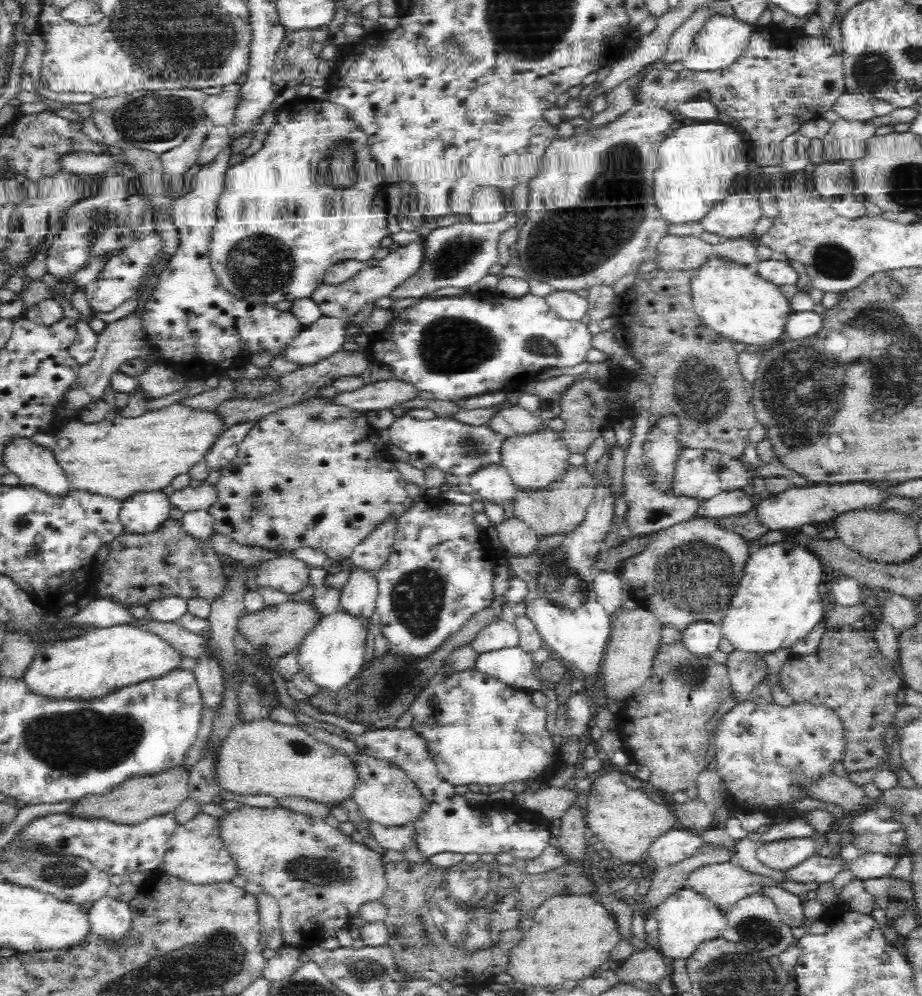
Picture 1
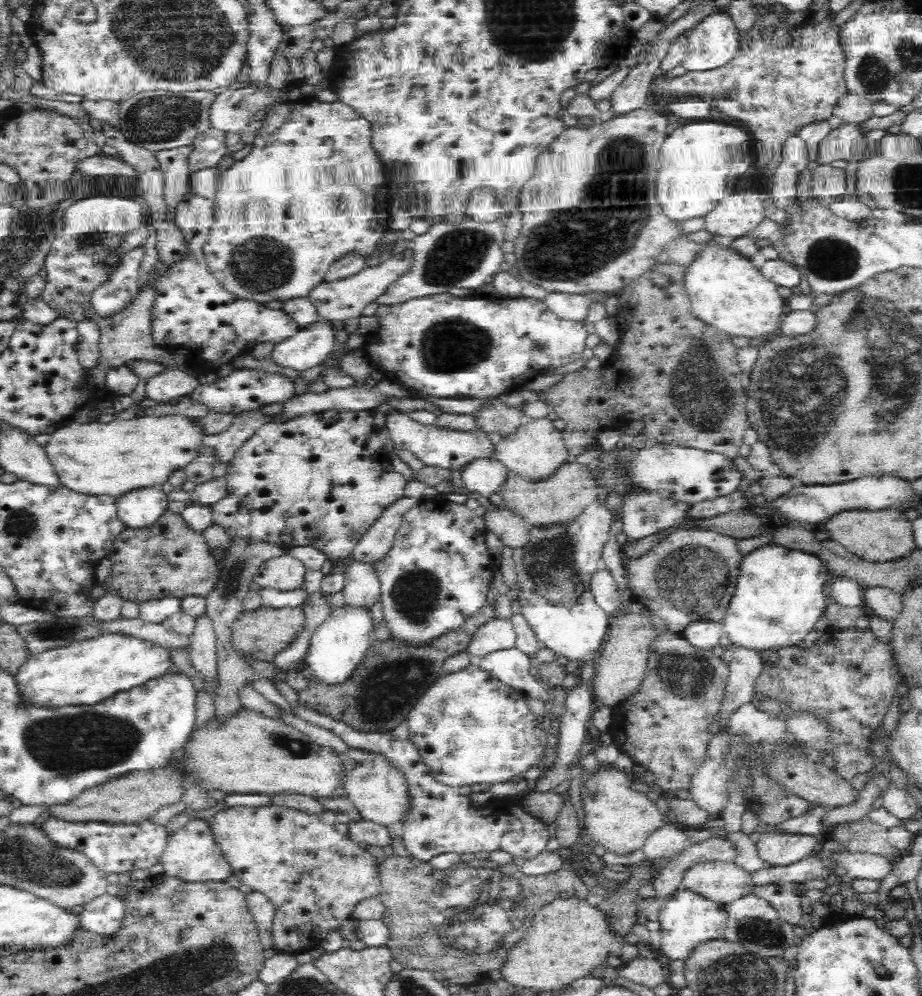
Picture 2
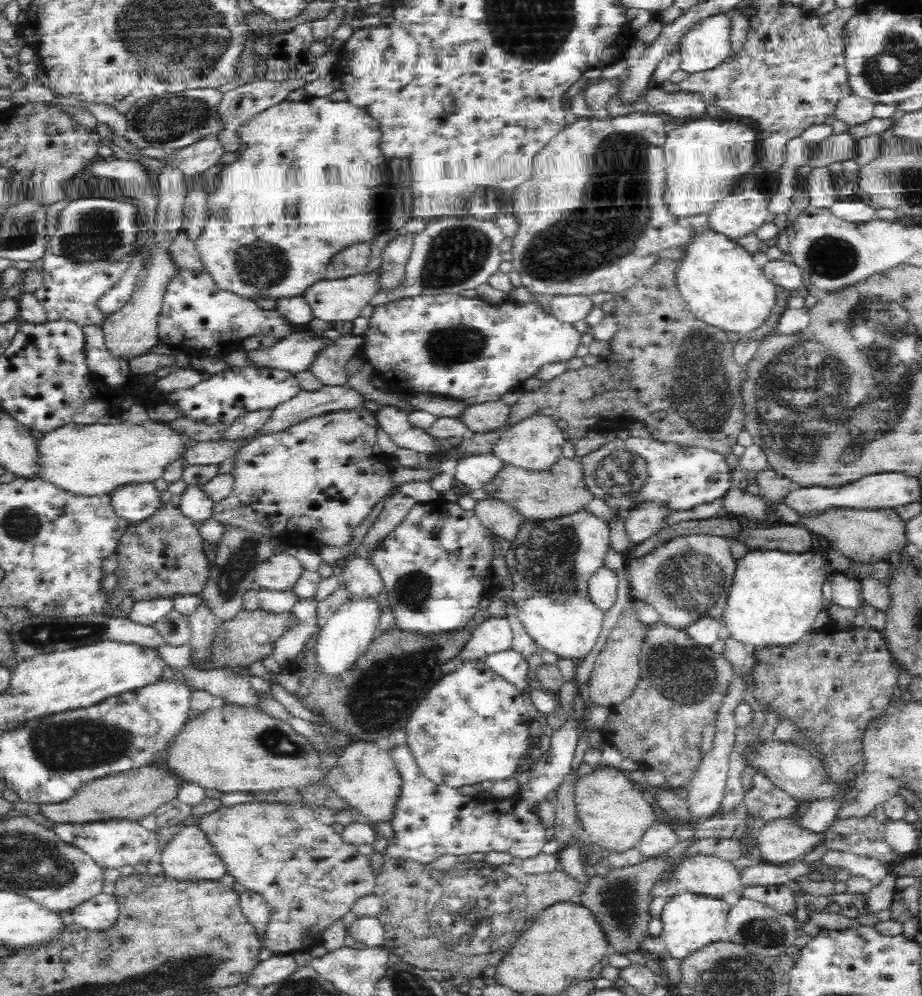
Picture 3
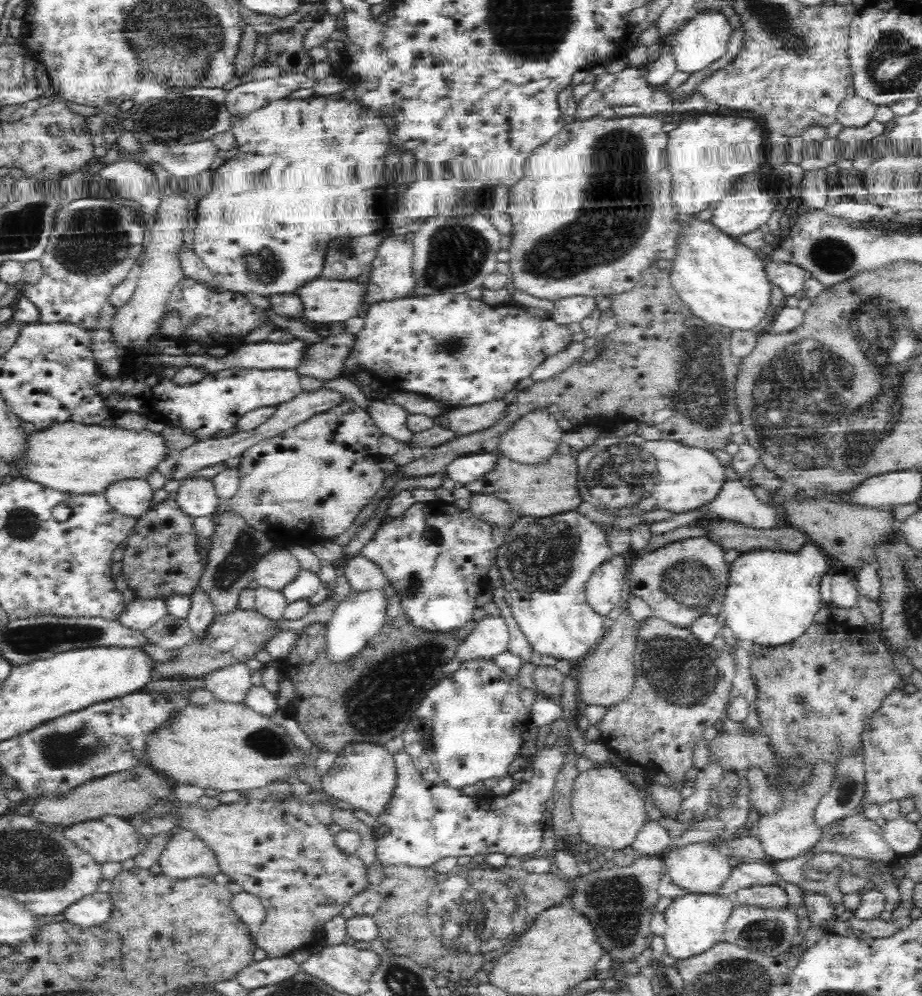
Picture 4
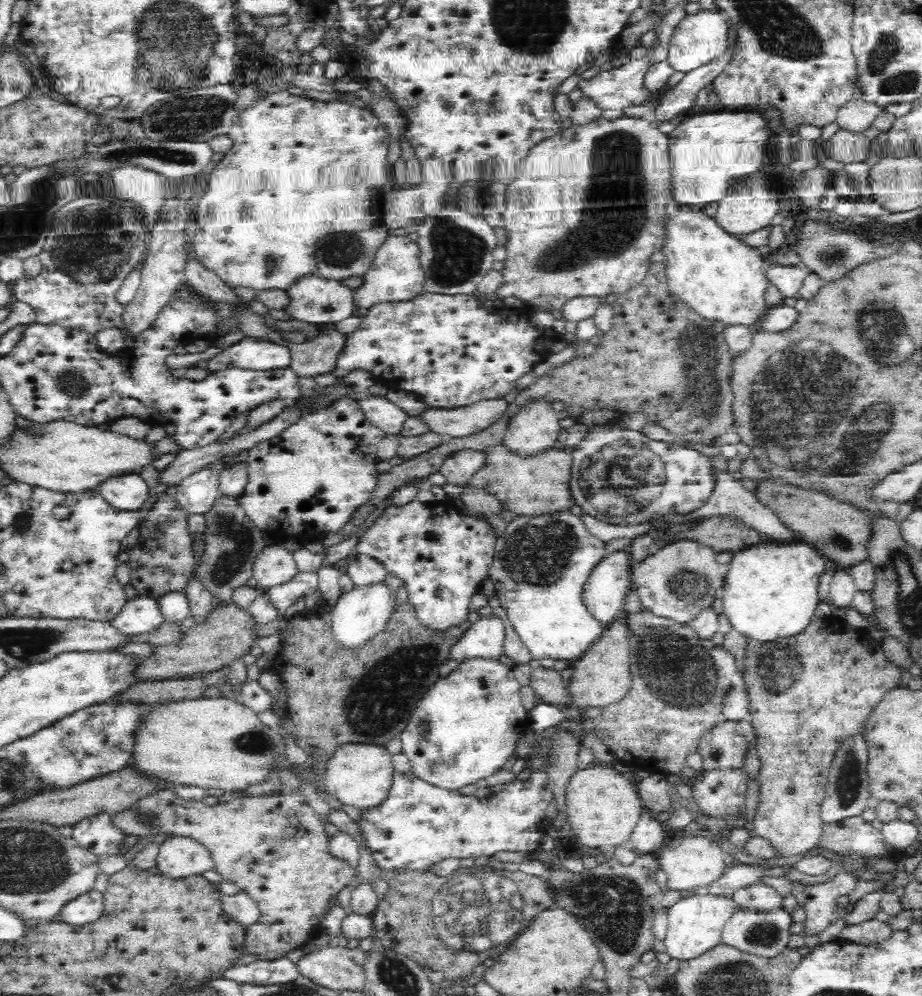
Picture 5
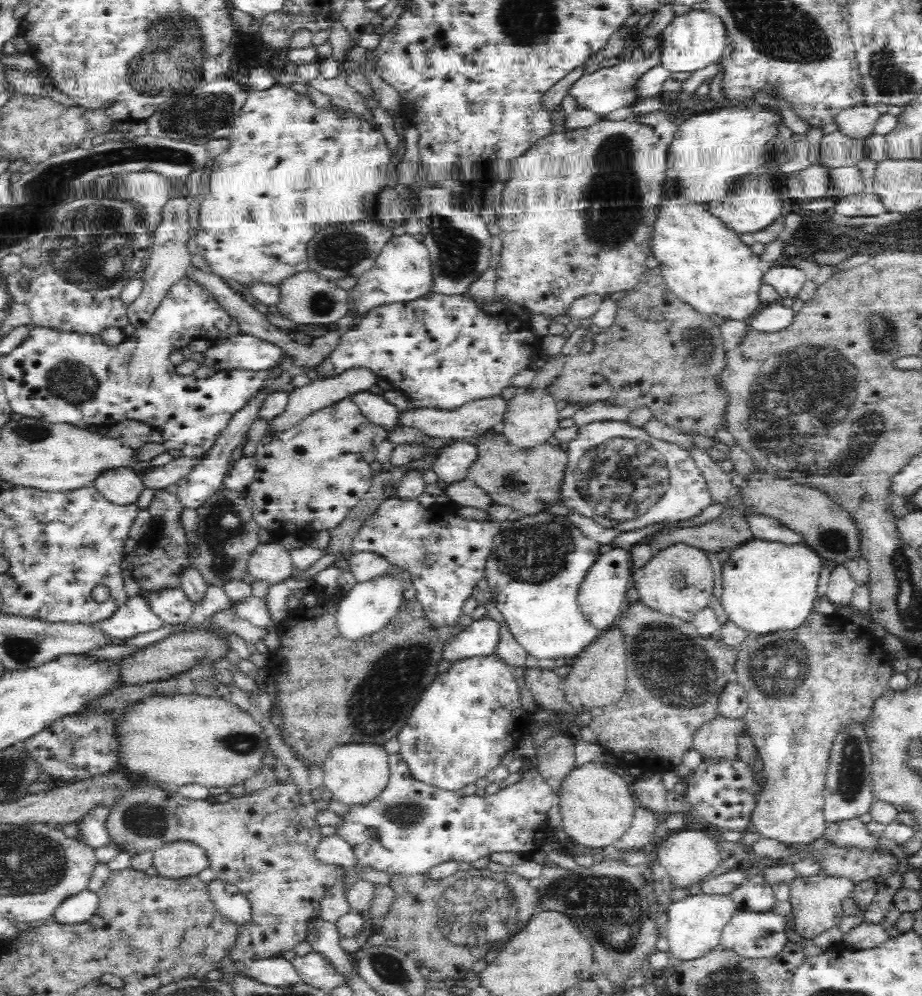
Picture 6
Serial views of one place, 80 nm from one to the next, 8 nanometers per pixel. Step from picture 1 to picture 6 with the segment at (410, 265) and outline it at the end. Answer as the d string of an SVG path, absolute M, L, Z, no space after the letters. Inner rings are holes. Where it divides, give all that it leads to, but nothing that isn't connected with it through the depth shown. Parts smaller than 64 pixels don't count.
M309 271L290 278L280 286L282 300L277 306L281 316L296 324L323 324L331 326L336 320L348 314L348 291L338 288L335 281L324 279L316 272Z

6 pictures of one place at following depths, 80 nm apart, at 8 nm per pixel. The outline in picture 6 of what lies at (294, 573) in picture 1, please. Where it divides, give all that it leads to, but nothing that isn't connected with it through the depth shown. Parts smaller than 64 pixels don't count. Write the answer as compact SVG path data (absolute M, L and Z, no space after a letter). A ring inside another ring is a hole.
M278 541L261 543L248 560L247 567L254 578L269 586L284 582L295 572L290 550L282 547Z

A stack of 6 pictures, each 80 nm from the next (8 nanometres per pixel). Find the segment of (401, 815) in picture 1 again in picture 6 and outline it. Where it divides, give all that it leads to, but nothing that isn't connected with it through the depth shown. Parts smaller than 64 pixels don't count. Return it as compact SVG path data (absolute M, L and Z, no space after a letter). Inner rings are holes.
M346 743L335 746L322 769L322 788L329 798L349 807L374 802L386 788L390 776L388 752L381 746L364 743Z

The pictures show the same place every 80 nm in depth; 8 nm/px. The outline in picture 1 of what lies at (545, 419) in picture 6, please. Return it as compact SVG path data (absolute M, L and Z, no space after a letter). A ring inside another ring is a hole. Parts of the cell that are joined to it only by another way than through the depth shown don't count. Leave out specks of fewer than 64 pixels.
M547 422L547 430L540 432L540 434L530 434L530 436L512 436L504 438L504 444L501 448L501 462L500 464L507 470L512 482L519 488L524 490L526 494L544 492L548 486L556 484L571 465L568 463L571 452L562 442L560 433L550 431L549 422Z

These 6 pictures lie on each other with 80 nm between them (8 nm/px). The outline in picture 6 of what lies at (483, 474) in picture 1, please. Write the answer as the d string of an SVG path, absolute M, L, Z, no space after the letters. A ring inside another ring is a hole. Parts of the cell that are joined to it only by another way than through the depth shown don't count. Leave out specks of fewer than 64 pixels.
M449 440L438 454L432 470L438 479L448 485L462 482L468 476L470 466L478 456L478 449L468 441Z

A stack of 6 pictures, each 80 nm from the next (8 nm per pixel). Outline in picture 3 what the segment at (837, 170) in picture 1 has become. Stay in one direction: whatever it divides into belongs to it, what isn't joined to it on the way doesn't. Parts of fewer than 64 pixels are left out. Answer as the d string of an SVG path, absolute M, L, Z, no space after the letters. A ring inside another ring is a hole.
M814 168L808 174L807 189L812 206L818 209L830 209L839 199L838 186L828 168Z

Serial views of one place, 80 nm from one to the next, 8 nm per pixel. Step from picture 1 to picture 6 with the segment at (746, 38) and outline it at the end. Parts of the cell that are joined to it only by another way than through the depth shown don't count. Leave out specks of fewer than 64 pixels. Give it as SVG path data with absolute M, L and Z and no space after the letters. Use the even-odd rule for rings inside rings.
M691 10L675 16L664 30L664 50L660 63L670 72L694 72L716 62L728 43L726 25L720 16L705 10Z

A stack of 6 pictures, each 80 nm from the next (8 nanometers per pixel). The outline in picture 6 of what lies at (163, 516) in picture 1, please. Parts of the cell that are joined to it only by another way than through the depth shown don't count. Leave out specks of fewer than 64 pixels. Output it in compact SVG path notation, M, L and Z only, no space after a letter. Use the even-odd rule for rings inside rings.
M114 468L100 478L94 480L93 485L116 506L131 506L136 504L144 490L144 481L132 468Z

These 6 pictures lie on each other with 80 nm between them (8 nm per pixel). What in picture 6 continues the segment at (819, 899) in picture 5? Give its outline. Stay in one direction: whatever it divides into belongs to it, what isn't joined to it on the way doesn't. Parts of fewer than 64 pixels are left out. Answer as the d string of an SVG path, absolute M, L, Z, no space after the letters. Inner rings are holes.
M814 875L810 877L796 877L789 884L789 900L792 904L791 927L800 937L814 938L818 934L834 929L844 916L842 902L852 894L856 883L846 877L834 877L830 875Z

